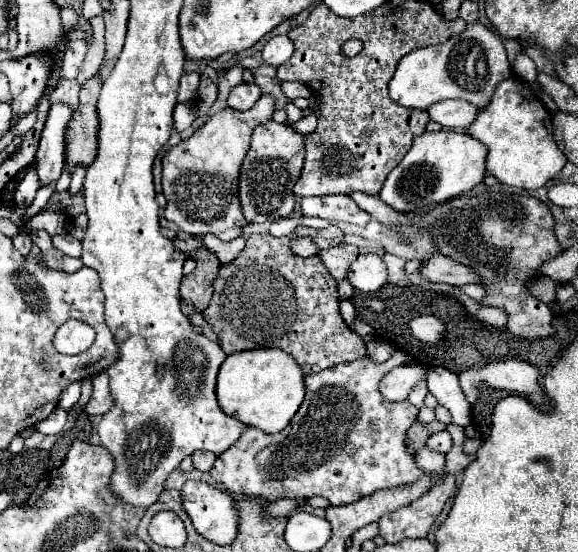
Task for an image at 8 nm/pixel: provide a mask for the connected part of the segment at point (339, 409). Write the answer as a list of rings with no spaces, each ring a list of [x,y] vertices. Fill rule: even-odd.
[[[395,351],[385,363],[373,363],[369,357],[355,359],[351,363],[335,365],[325,371],[305,377],[305,399],[289,421],[289,425],[279,433],[263,433],[261,429],[247,427],[245,435],[231,445],[223,455],[219,455],[209,469],[209,475],[225,485],[233,493],[245,497],[255,497],[263,501],[293,499],[299,507],[307,505],[307,499],[313,495],[325,497],[331,505],[349,505],[365,495],[371,495],[379,489],[393,489],[405,483],[411,483],[425,473],[415,465],[413,455],[405,449],[405,433],[415,423],[417,409],[405,401],[405,405],[391,405],[379,393],[379,381],[397,365],[407,363],[409,357],[403,351]],[[265,447],[271,449],[271,455],[259,455]]]

